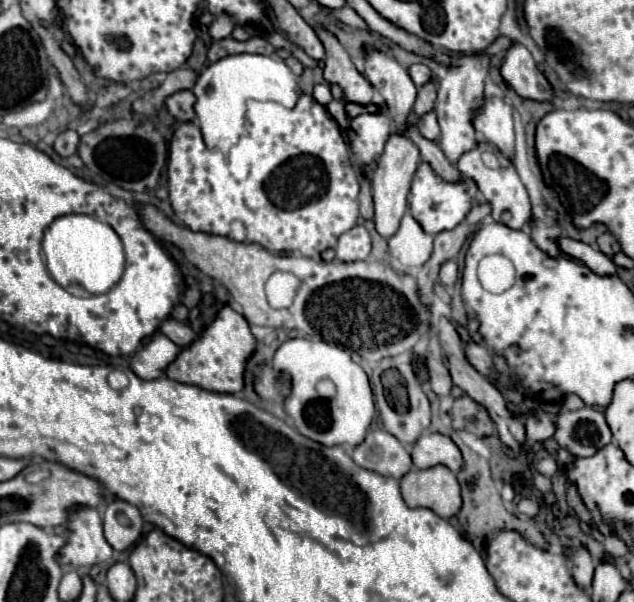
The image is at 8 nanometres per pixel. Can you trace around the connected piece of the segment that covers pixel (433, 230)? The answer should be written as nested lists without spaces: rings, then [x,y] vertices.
[[[422,163],[416,171],[416,177],[412,179],[410,213],[424,227],[426,233],[436,235],[444,229],[454,229],[458,223],[462,223],[468,211],[472,209],[472,203],[476,197],[478,197],[478,189],[472,179],[464,177],[464,181],[460,183],[444,183],[442,179],[434,177],[434,171],[428,163]]]

